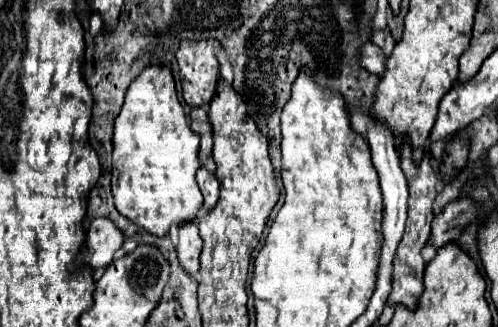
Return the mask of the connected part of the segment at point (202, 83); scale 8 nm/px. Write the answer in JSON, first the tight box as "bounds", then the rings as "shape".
{"bounds":[176,39,220,107],"shape":[[[216,39],[182,41],[176,51],[176,61],[180,67],[182,95],[190,107],[202,107],[210,103],[216,93],[220,63],[214,49],[220,43]]]}

